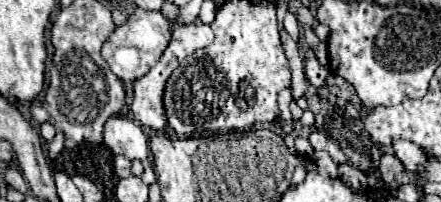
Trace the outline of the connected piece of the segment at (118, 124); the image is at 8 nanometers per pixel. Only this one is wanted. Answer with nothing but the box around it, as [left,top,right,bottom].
[103,115,155,183]

